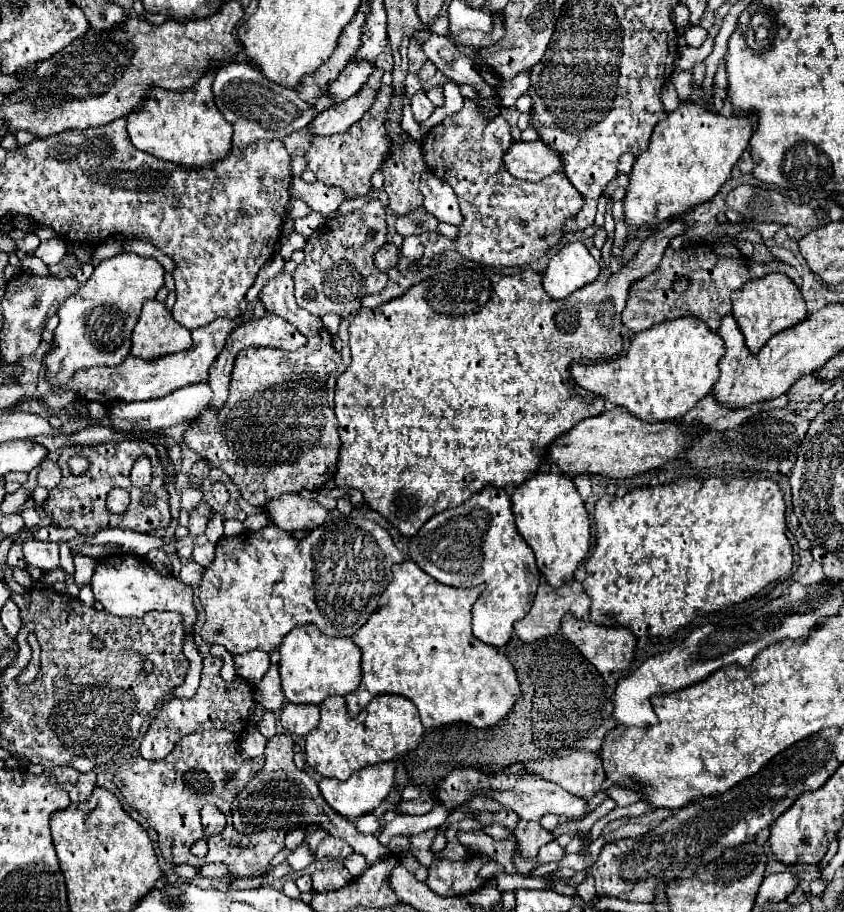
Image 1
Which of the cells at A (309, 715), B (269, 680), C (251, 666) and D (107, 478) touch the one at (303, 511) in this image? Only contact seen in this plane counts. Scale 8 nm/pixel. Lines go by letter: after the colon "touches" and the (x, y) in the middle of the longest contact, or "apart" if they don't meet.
A: apart
B: apart
C: apart
D: apart

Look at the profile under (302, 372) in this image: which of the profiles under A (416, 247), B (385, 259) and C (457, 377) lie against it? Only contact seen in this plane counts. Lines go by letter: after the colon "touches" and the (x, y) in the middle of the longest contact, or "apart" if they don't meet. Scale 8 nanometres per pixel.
A: apart
B: apart
C: touches (339, 441)

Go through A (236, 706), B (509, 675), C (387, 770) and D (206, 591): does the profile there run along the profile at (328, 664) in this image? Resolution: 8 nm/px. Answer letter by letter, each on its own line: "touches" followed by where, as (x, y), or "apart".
A: apart
B: touches (360, 666)
C: apart
D: touches (317, 630)

